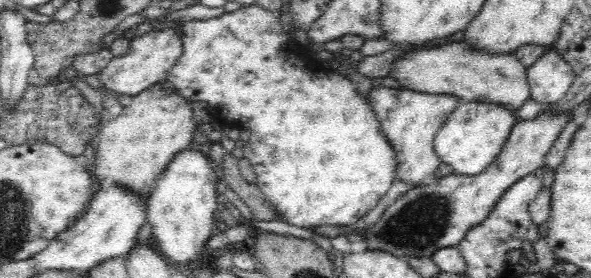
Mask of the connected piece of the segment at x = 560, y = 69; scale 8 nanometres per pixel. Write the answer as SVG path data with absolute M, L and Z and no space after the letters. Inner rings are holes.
M548 48L536 62L525 67L525 73L529 98L544 106L558 102L574 80L574 69L560 56L556 48Z

